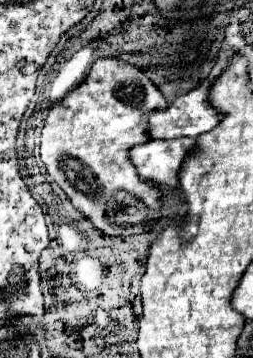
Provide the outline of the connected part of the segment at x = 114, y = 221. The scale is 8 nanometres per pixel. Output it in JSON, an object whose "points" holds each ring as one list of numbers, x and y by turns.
{"points":[[101,57,93,63,89,75,79,83,65,99,61,99,47,115,45,127,41,131,41,161,45,163,49,175,71,199,73,207,81,211,91,223,107,235,117,235,121,227,159,219,159,191,141,181,135,173,135,167,129,163,129,147,145,143,147,135,143,131,147,113,155,109,165,109,167,101,163,93,143,75,141,69,117,59]]}

